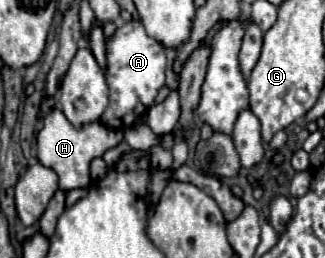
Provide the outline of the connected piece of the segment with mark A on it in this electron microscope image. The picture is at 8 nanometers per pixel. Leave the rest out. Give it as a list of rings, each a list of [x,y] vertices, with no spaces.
[[[128,20],[116,28],[114,36],[106,40],[106,82],[110,88],[110,104],[102,114],[100,122],[114,130],[126,130],[134,126],[134,122],[148,112],[158,90],[164,86],[164,70],[166,70],[166,54],[164,46],[148,36],[144,24],[136,20]]]

